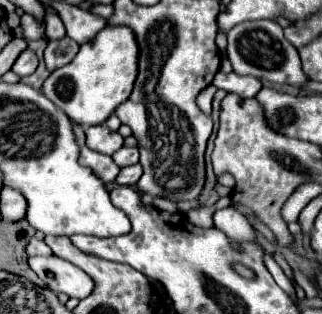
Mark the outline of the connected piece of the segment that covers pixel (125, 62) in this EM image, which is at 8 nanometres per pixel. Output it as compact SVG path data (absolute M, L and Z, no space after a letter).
M104 28L98 32L96 40L80 46L80 52L70 64L54 70L46 78L42 90L72 122L80 126L102 124L124 100L128 100L136 80L136 56L138 48L130 28Z

